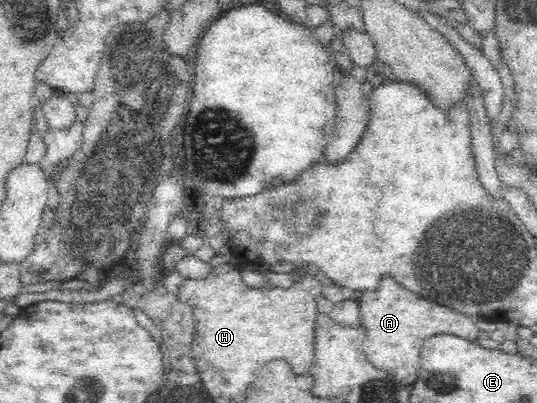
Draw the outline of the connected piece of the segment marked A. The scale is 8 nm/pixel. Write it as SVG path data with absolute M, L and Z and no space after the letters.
M390 276L382 278L379 288L365 290L358 298L359 323L367 328L363 349L367 359L377 368L393 376L401 385L412 386L420 373L420 349L424 341L439 335L451 335L477 342L479 327L474 319L461 315L437 303L407 293Z

